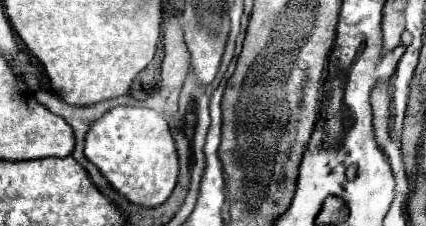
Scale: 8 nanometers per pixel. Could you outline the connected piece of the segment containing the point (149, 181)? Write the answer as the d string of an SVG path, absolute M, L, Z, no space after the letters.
M118 106L98 118L86 136L86 158L98 166L114 190L126 200L156 208L168 200L176 186L178 154L168 122L150 108Z

